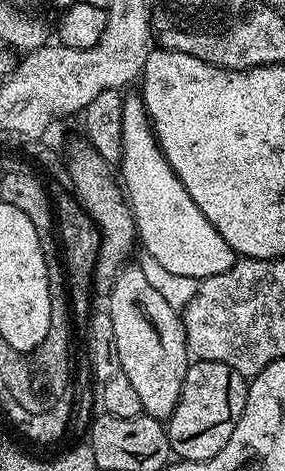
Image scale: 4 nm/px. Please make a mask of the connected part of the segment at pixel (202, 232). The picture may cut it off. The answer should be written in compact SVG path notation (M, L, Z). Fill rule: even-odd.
M127 99L124 104L126 110L126 135L124 137L124 165L126 164L126 184L124 180L124 195L132 205L134 225L138 228L140 244L145 251L152 254L160 262L160 266L167 268L171 274L191 276L196 281L203 281L208 276L224 274L235 262L235 253L231 252L228 242L220 238L220 230L212 226L199 212L196 202L182 188L180 178L166 164L162 149L158 146L158 139L154 128L150 125L150 115L142 107L141 99Z

